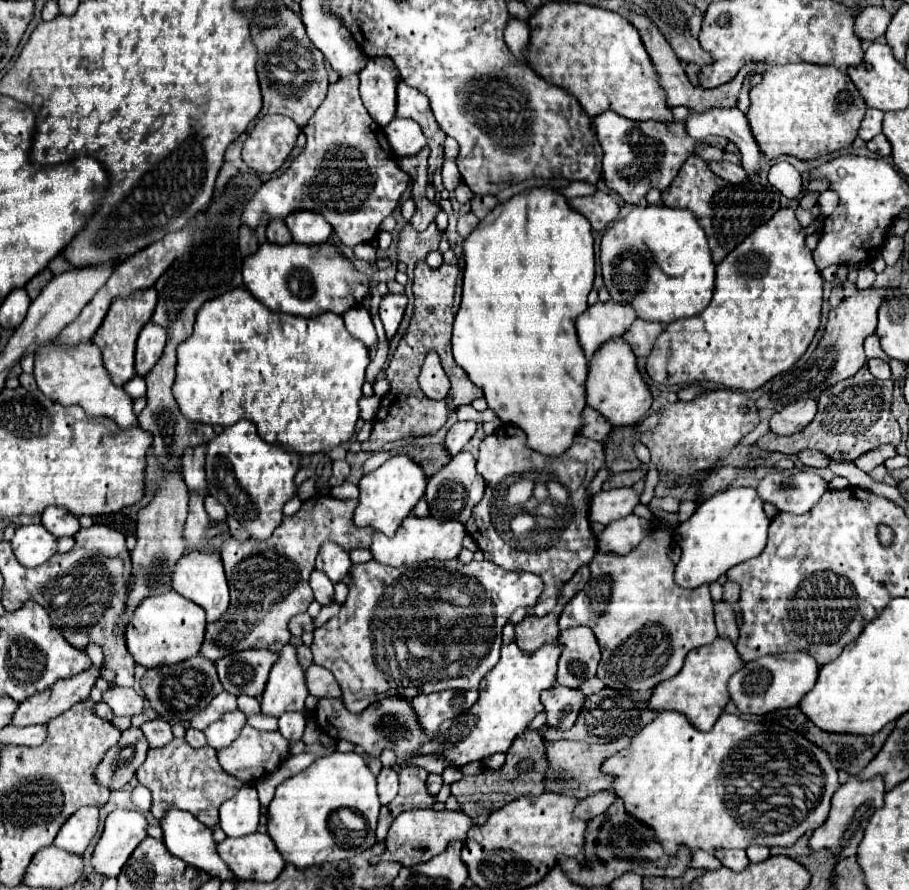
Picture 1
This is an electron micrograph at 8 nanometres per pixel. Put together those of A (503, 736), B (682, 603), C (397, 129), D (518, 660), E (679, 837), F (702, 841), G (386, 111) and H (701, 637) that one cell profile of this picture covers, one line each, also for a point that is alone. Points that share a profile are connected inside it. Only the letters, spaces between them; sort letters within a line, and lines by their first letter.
A D
B H
C
E F
G

